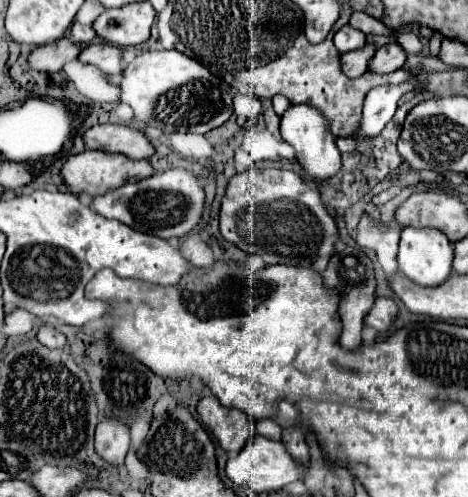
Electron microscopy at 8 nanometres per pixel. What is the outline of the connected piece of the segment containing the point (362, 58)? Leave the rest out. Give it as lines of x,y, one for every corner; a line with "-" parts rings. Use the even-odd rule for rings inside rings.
366,45
364,49
358,51
350,51
340,55
340,65
342,65
342,73
350,79
356,79
360,75
364,75
368,71
368,59
374,55
376,47
374,45

